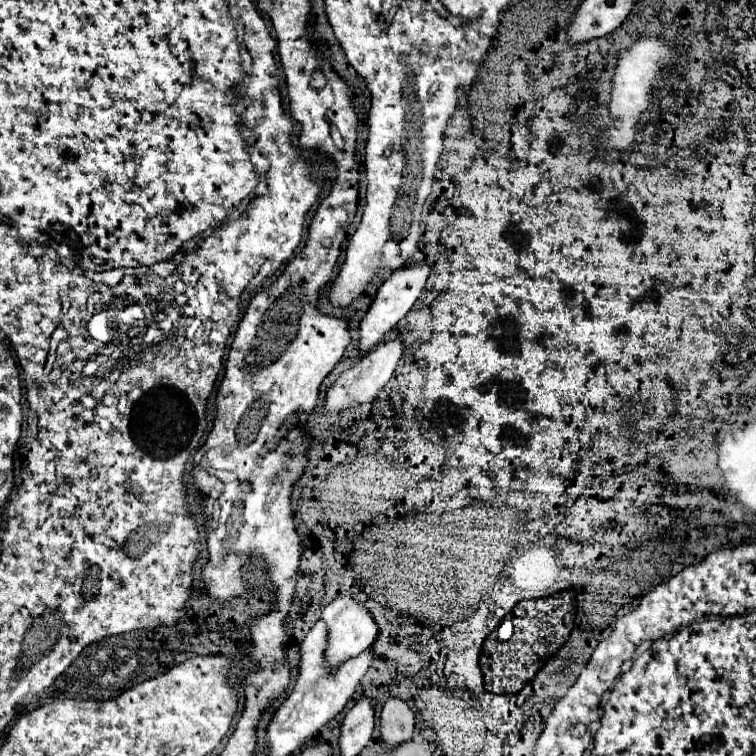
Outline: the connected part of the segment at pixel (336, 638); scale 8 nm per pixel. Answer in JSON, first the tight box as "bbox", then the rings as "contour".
{"bbox":[322,595,378,667],"contour":[[[342,595],[334,601],[330,601],[324,611],[322,611],[322,619],[328,625],[328,649],[326,649],[326,659],[328,663],[334,667],[338,661],[346,661],[352,659],[356,655],[360,655],[362,651],[366,651],[368,647],[372,647],[376,635],[378,635],[378,625],[372,617],[372,613],[368,611],[368,607],[360,601],[356,601],[352,595]]]}

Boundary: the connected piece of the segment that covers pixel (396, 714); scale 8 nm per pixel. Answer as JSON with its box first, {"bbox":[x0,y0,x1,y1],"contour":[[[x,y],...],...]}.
{"bbox":[380,699,416,747],"contour":[[[388,699],[380,713],[380,733],[386,747],[396,747],[412,737],[416,727],[416,715],[402,699]]]}

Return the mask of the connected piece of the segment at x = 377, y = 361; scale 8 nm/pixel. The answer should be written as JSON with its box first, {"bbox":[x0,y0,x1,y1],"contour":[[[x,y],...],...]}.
{"bbox":[324,335,404,413],"contour":[[[398,335],[398,337],[390,339],[390,341],[382,341],[380,345],[372,347],[366,355],[362,355],[328,389],[324,411],[326,413],[336,413],[340,409],[350,409],[350,407],[360,405],[360,403],[370,403],[376,397],[378,389],[382,389],[390,381],[390,377],[392,377],[392,373],[394,373],[394,369],[398,365],[398,359],[402,357],[402,347],[404,347],[404,339],[402,339],[402,335]]]}

